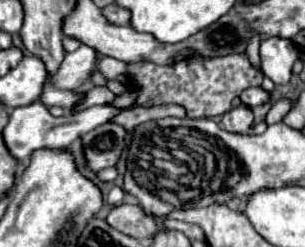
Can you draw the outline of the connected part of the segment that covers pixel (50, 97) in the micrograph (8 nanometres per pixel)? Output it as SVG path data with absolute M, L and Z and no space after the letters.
M51 82L45 84L45 90L43 90L43 94L41 94L41 102L43 102L45 106L63 106L63 108L69 108L69 106L73 106L77 100L79 100L77 94L67 92L67 90L57 90L57 88L51 86Z

